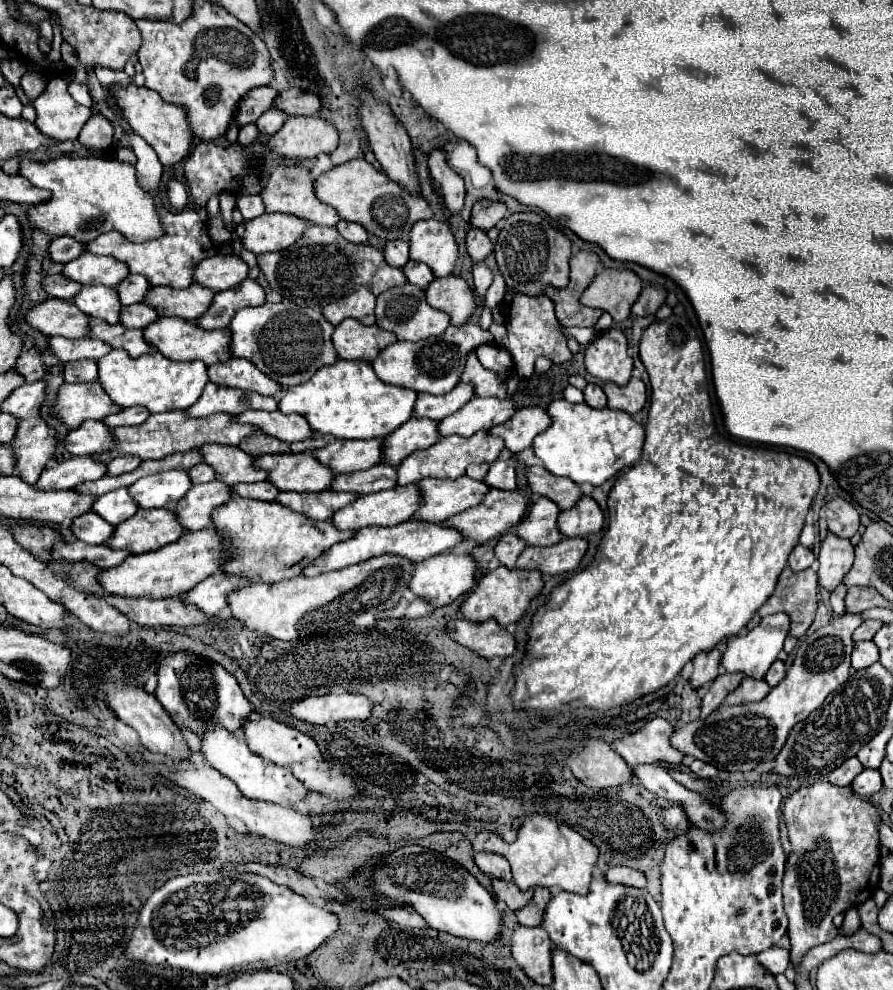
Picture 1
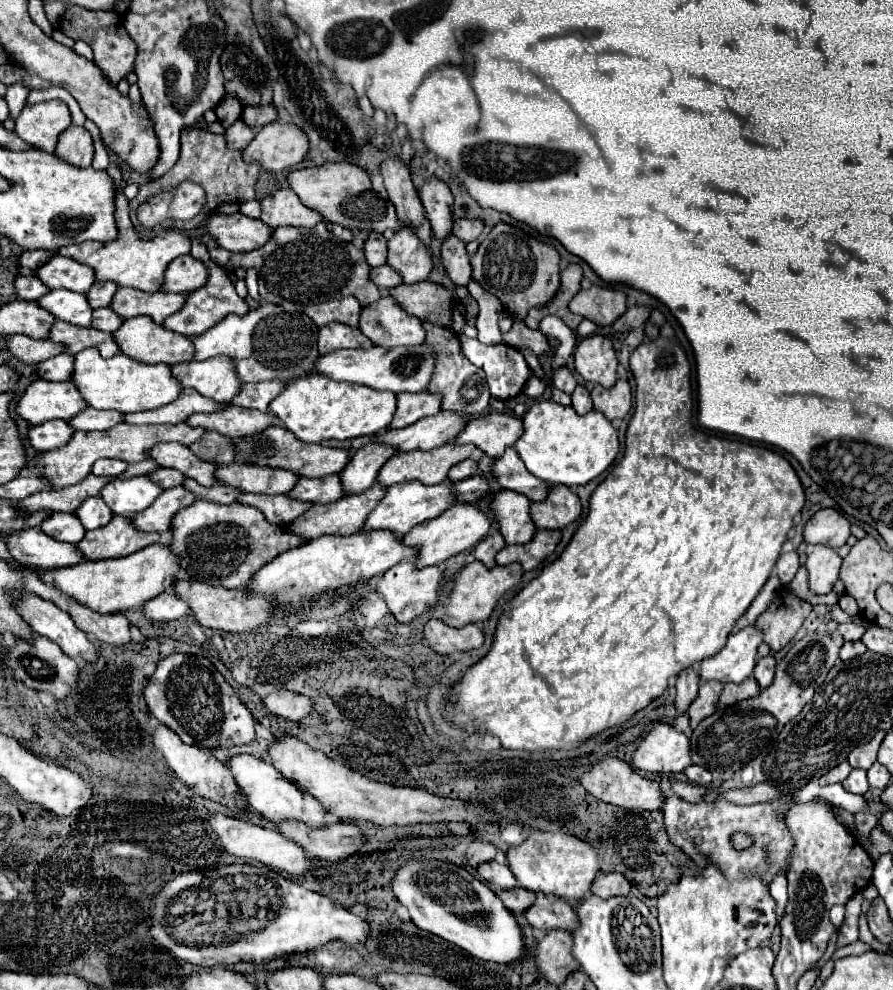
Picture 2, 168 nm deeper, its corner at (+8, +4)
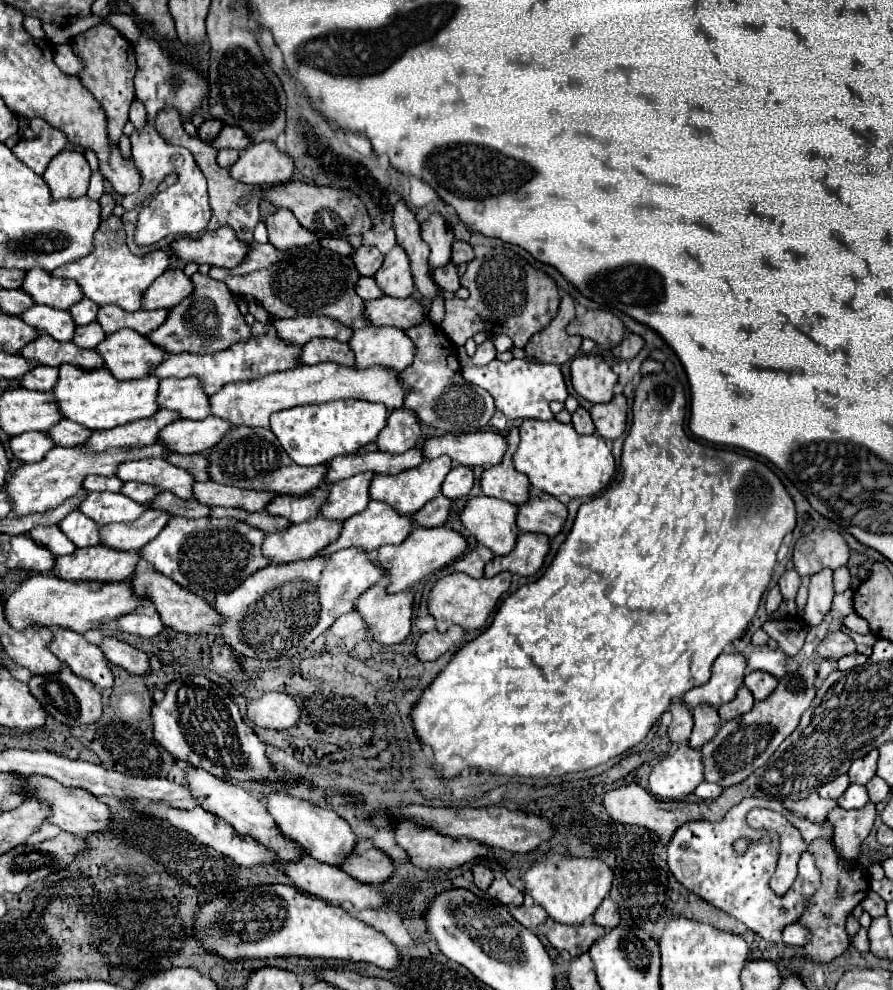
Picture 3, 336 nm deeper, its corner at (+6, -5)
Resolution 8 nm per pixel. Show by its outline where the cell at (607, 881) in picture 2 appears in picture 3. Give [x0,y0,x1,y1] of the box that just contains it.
[594,898,620,928]

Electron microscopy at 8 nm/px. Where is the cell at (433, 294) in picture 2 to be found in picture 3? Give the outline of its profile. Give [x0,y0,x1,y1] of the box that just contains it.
[364,296,428,330]

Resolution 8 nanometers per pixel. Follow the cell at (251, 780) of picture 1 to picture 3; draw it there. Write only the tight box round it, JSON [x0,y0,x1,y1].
[266,792,356,866]

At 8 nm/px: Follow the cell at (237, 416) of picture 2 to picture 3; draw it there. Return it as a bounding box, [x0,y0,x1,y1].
[158,418,230,454]

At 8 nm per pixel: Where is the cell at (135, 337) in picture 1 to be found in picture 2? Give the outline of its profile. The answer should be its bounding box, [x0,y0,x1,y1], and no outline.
[50,321,120,359]

